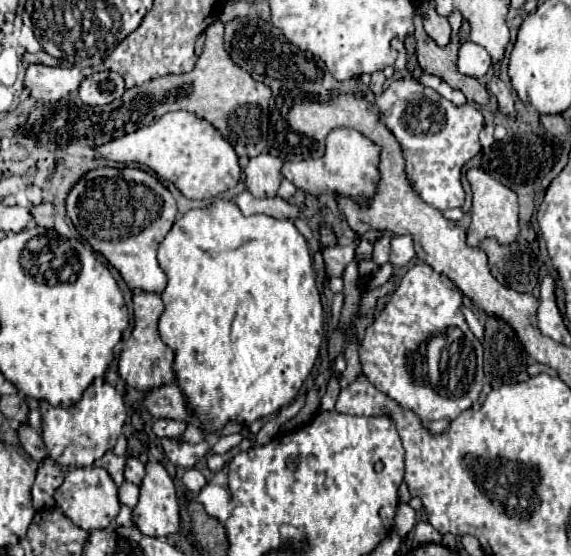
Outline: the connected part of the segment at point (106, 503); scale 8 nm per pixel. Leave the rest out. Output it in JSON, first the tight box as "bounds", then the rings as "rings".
{"bounds":[55,467,121,531],"rings":[[[101,467],[71,469],[65,475],[63,485],[57,489],[55,501],[57,501],[57,509],[61,513],[65,513],[67,517],[71,517],[71,521],[85,531],[109,527],[111,521],[115,521],[119,507],[121,507],[119,497],[117,497],[117,485],[113,481],[113,477]]]}

